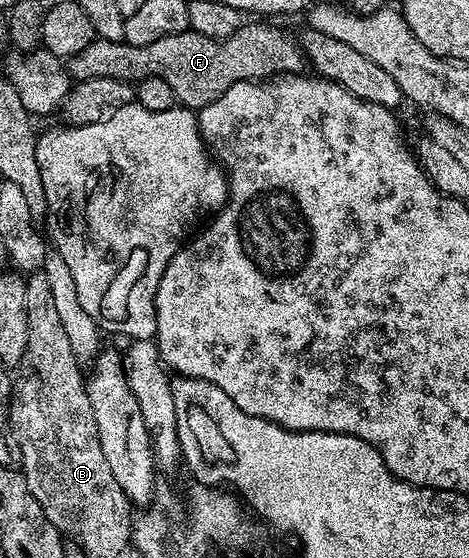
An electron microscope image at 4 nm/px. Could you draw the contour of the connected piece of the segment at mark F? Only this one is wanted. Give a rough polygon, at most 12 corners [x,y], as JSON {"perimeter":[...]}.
{"perimeter":[[249,22],[137,46],[95,37],[76,82],[161,78],[199,112],[234,84],[298,74],[293,35]]}

